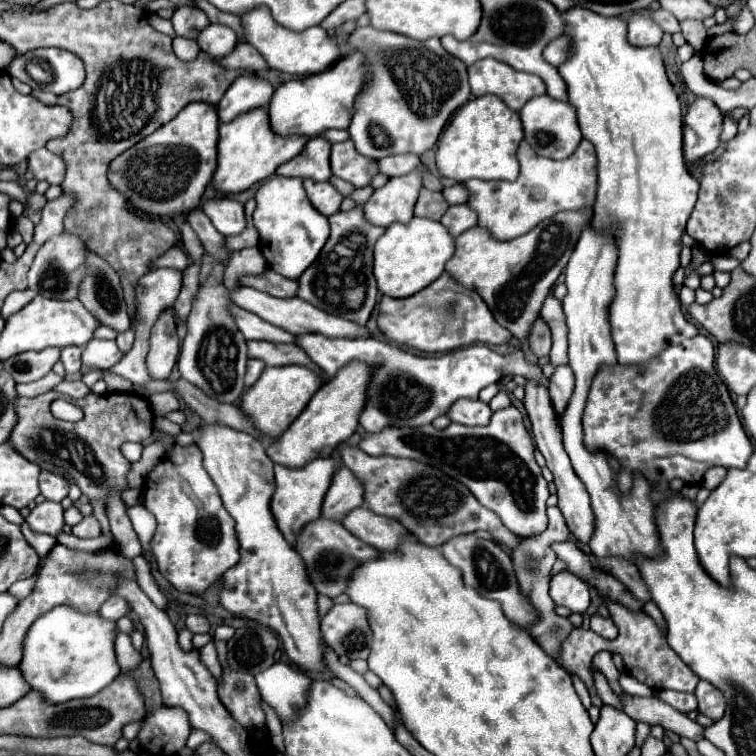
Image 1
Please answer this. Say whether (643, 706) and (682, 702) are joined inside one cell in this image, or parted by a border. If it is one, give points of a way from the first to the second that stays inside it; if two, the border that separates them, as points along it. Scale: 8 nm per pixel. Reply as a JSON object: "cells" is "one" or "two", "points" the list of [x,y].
{"cells":"two","points":[[655,695],[659,699],[661,699],[661,701],[664,701],[666,704],[669,704],[671,705],[671,707],[677,709],[677,711],[687,714]]}

